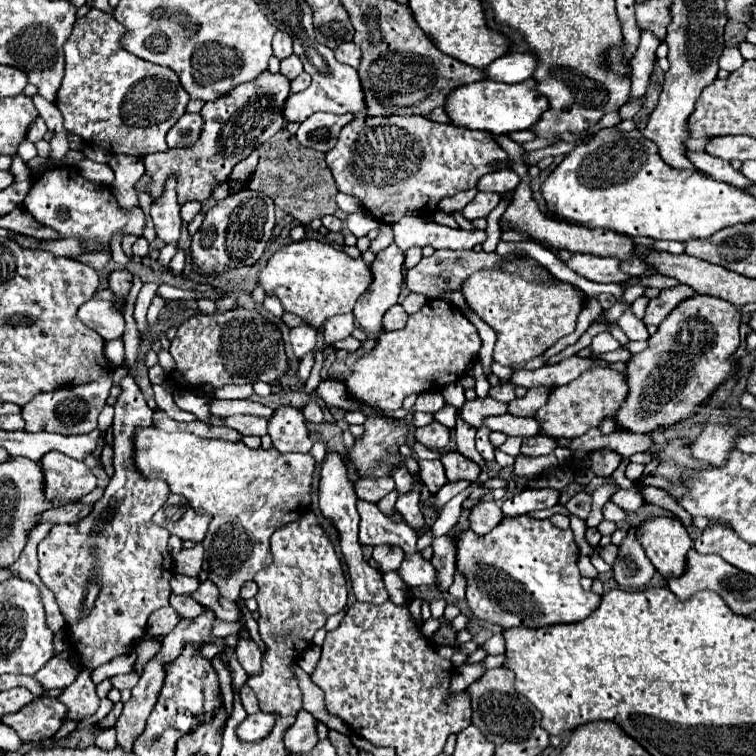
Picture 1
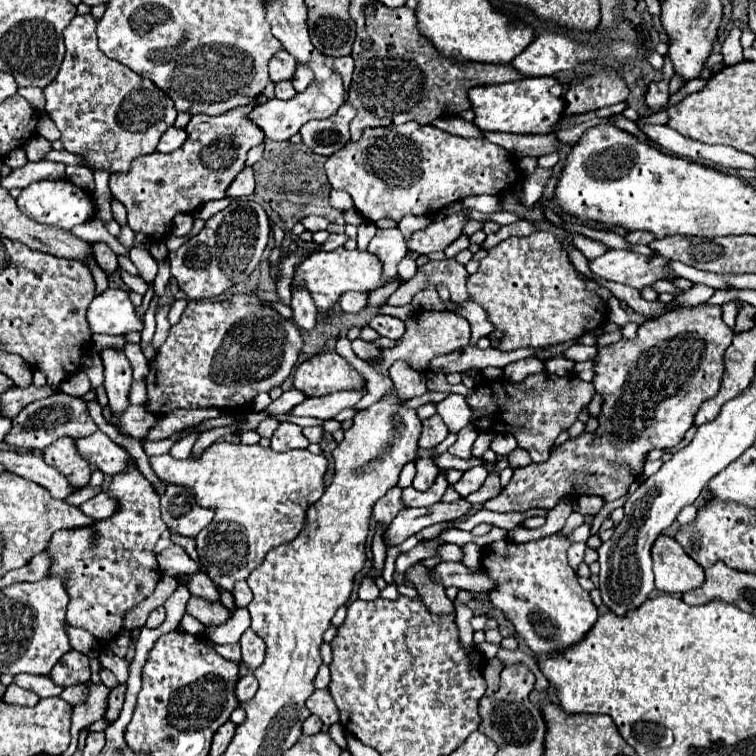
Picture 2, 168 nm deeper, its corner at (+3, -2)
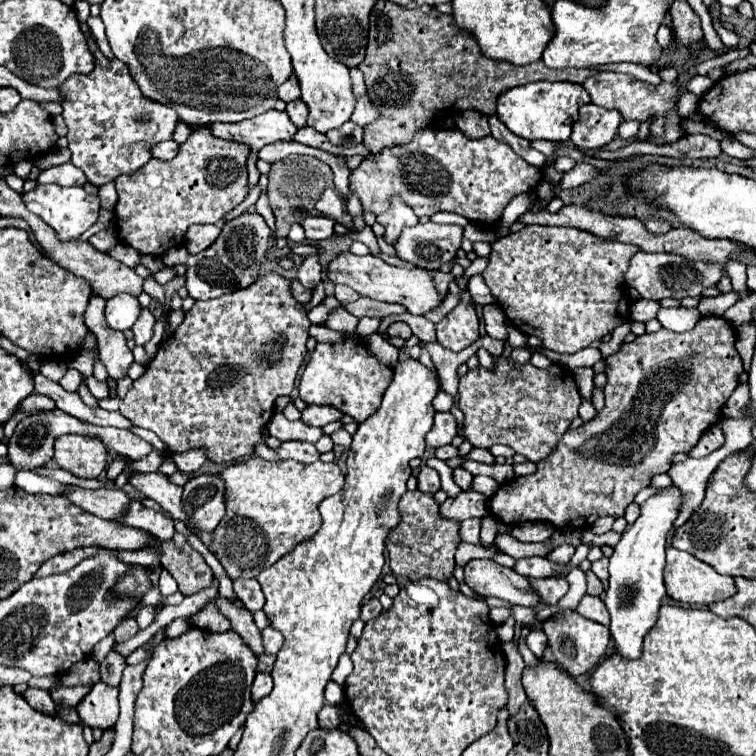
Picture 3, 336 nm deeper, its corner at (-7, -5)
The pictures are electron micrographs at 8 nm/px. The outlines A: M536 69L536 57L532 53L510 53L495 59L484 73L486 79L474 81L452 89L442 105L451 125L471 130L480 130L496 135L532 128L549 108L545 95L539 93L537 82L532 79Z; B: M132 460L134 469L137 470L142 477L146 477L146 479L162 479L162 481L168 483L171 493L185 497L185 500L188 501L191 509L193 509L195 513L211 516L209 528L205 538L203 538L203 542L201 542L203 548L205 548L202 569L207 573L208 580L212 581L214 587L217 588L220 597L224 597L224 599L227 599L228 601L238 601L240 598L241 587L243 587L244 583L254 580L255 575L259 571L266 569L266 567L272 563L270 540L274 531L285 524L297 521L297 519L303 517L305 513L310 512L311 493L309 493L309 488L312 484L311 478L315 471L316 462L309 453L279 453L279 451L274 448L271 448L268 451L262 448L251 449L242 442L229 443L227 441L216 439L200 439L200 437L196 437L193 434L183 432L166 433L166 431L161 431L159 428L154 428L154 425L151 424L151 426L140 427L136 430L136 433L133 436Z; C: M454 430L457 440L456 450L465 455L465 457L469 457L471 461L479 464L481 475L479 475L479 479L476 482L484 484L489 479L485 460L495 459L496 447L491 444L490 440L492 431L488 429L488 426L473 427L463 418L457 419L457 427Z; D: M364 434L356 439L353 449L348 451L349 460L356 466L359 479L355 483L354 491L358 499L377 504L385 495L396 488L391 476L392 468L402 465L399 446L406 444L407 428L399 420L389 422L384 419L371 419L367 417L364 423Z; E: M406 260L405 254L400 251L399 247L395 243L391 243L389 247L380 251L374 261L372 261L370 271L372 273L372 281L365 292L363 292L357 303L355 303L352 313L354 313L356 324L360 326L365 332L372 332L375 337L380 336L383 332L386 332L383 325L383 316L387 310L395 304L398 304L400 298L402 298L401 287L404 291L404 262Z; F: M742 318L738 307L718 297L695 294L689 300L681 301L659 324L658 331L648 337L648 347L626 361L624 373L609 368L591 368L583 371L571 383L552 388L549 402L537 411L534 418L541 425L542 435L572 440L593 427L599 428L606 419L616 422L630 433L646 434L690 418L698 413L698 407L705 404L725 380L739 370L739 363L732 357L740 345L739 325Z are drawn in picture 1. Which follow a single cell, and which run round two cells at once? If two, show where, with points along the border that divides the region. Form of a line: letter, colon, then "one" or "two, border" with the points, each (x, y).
A: two, border (486, 78), (508, 83), (531, 78)
B: one
C: two, border (477, 428), (475, 447), (484, 460)
D: two, border (390, 475), (375, 477), (360, 477)
E: one
F: two, border (624, 373), (628, 389), (625, 400), (616, 414), (617, 422)

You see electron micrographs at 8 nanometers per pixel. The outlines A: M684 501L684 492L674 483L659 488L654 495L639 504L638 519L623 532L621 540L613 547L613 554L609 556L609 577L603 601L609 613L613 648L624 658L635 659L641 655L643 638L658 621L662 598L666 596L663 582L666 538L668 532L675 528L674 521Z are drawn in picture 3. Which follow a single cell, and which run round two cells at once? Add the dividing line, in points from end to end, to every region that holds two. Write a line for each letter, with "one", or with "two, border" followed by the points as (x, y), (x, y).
A: one

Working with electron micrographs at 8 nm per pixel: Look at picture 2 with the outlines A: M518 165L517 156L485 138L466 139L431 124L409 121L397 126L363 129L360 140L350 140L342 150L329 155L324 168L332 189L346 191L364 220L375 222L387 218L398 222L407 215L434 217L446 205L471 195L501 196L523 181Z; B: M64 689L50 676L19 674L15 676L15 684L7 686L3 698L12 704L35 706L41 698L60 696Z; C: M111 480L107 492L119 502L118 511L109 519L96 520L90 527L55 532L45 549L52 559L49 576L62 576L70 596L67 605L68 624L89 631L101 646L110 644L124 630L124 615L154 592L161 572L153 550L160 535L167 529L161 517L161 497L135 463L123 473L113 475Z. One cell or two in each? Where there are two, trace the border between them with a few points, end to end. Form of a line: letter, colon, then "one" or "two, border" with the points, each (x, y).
A: one
B: two, border (14, 684), (32, 690), (40, 698)
C: one

